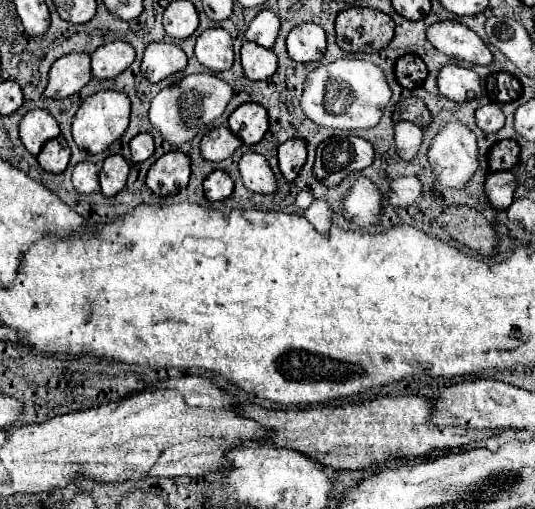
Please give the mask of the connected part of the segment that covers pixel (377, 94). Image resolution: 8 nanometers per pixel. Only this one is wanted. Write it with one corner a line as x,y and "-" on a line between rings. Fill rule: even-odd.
338,59
314,69
304,83
302,109
316,125
332,129
370,129
378,125
392,91
386,83
384,71
364,59

